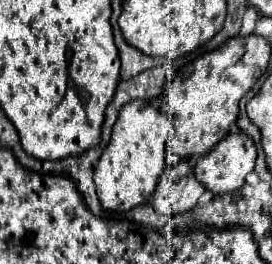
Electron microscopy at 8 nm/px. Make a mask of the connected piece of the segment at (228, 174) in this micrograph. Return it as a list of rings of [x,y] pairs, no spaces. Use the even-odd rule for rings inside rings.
[[[242,132],[228,134],[222,142],[218,142],[218,146],[214,146],[214,150],[210,154],[204,154],[202,158],[198,158],[198,162],[194,164],[194,176],[214,196],[222,196],[222,194],[234,192],[244,186],[246,176],[254,170],[254,162],[256,162],[256,146],[252,142],[252,138]]]

